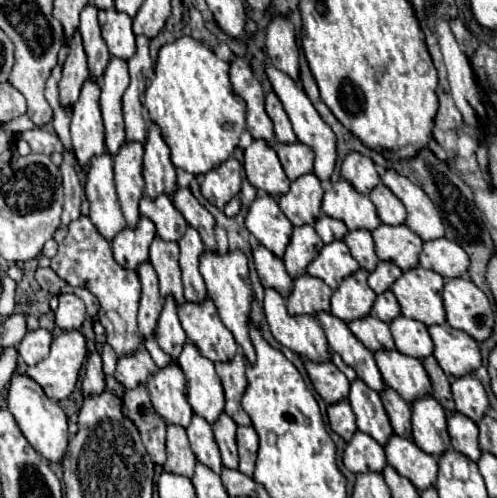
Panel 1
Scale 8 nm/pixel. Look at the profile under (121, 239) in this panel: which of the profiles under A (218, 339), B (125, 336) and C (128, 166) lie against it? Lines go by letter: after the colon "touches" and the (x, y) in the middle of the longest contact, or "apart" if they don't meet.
A: apart
B: touches (117, 261)
C: touches (135, 224)

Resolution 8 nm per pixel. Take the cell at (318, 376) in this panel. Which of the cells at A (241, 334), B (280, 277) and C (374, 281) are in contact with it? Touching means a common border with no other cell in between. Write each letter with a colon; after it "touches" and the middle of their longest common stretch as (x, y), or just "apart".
A: apart
B: apart
C: apart

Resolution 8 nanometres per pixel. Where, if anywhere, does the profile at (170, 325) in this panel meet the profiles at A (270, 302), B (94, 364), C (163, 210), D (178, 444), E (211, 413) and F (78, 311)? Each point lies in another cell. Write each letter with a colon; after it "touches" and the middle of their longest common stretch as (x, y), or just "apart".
A: apart
B: apart
C: apart
D: apart
E: touches (181, 350)
F: apart

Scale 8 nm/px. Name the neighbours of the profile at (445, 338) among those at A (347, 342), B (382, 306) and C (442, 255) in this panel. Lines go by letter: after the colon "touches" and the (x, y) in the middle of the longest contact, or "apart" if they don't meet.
A: apart
B: apart
C: apart

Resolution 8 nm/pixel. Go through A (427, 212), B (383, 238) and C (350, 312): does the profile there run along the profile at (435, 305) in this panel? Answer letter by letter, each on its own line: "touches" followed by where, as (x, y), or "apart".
A: apart
B: touches (411, 268)
C: apart

